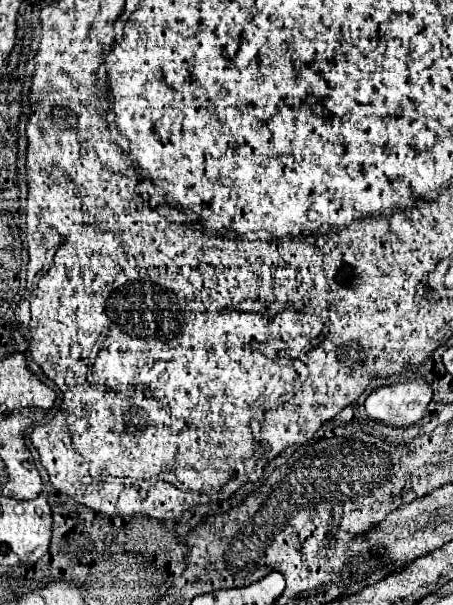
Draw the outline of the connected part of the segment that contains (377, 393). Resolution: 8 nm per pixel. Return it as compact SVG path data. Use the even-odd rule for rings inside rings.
M409 375L405 381L375 387L365 399L367 417L393 427L417 423L433 397L433 387L425 377Z

